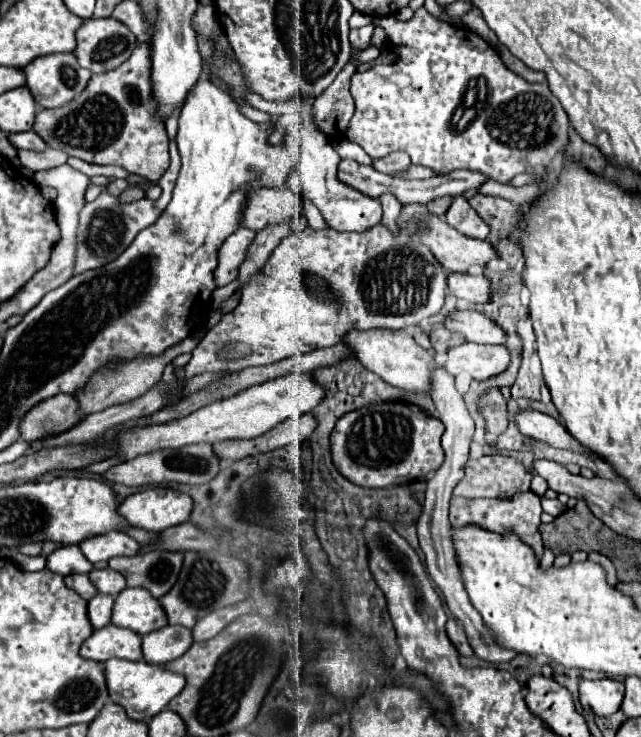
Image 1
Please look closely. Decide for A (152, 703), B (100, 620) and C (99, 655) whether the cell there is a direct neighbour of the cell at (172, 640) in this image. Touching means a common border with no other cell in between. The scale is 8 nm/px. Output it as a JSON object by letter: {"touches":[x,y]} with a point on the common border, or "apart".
{"A":{"touches":[153,663]},"B":"apart","C":{"touches":[141,647]}}

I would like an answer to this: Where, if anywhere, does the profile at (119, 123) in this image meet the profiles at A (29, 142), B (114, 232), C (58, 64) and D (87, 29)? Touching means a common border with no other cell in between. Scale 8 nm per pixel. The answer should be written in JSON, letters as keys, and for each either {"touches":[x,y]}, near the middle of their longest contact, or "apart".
{"A":{"touches":[40,137]},"B":{"touches":[169,161]},"C":{"touches":[68,101]},"D":{"touches":[119,64]}}

